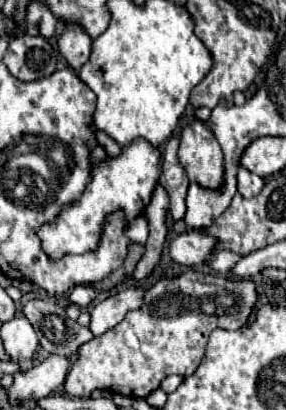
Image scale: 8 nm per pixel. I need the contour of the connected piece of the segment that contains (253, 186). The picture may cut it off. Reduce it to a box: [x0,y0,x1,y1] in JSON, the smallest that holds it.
[237,167,265,199]

